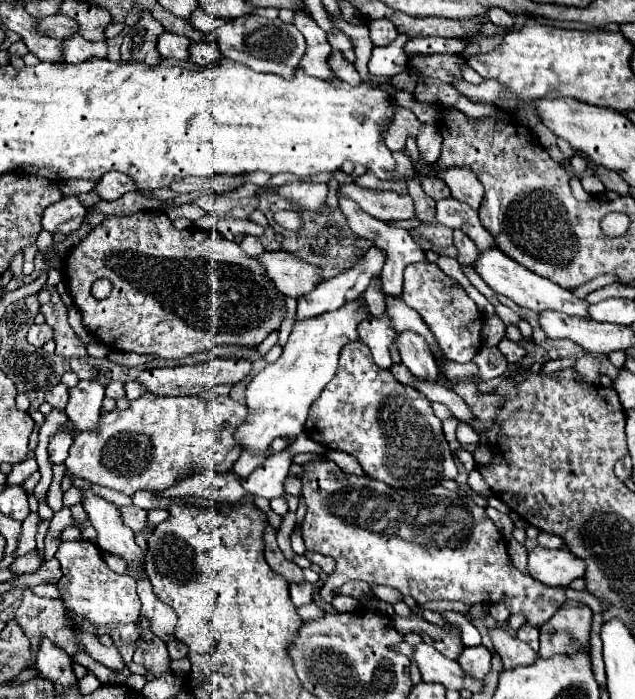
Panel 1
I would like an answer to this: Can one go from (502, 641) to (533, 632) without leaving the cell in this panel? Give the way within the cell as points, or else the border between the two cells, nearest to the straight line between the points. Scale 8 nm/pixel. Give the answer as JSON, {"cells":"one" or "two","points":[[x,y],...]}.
{"cells":"two","points":[[515,633],[521,641],[524,641],[525,643],[527,643],[527,645],[530,645],[533,651],[538,652]]}

